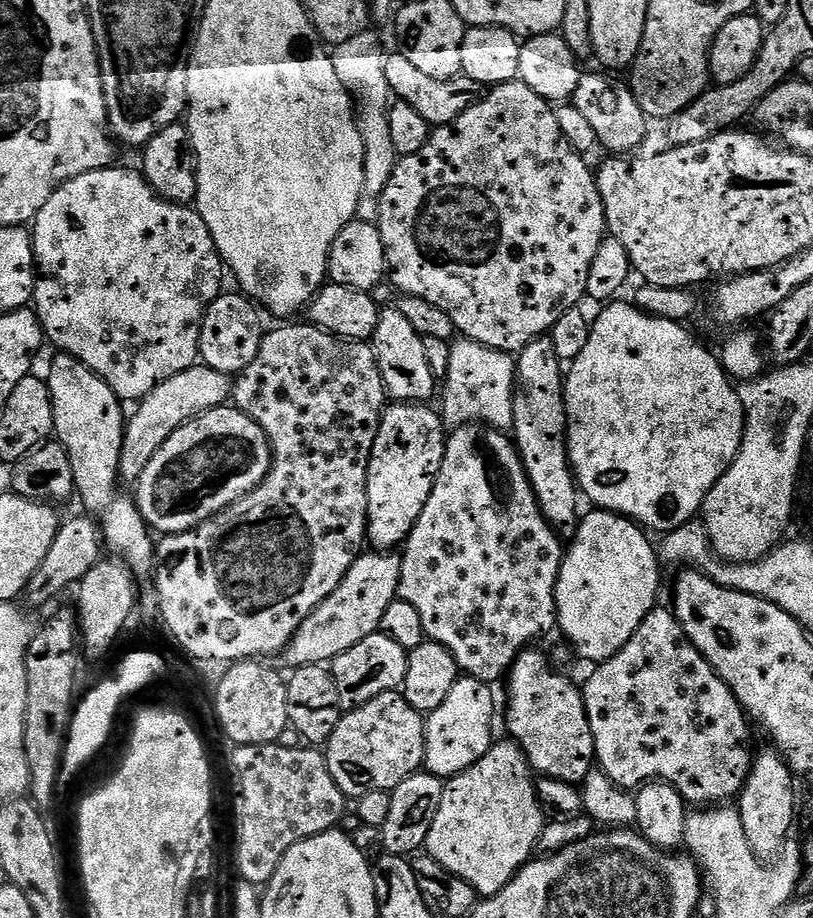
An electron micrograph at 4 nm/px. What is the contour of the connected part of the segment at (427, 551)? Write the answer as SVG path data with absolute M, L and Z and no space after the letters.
M485 423L461 424L459 427L453 427L446 436L442 466L436 475L430 498L402 548L399 599L410 602L410 606L415 606L418 615L422 618L425 637L433 644L446 646L446 650L450 650L454 662L460 667L463 675L473 676L474 679L481 680L483 684L489 686L495 685L495 680L503 681L507 677L512 663L520 657L520 653L525 648L536 642L543 632L557 627L556 583L562 559L562 544L560 548L559 538L561 539L557 529L549 524L538 506L536 495L530 486L524 463L520 461L520 453L516 451L515 443L503 431L489 427Z

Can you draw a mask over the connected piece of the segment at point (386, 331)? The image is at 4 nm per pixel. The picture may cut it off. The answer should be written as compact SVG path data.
M388 306L380 313L380 321L374 330L372 352L382 374L385 393L396 402L428 402L438 392L438 381L430 370L430 361L426 358L424 337L414 330L409 319L395 306Z

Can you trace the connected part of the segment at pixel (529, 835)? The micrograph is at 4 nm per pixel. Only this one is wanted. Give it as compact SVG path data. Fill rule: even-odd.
M493 743L492 749L478 758L474 766L445 783L442 806L438 806L438 814L434 814L430 834L424 843L427 855L442 862L450 874L458 874L458 878L470 882L480 898L498 894L498 890L506 887L517 872L533 859L537 851L536 843L546 823L546 812L537 795L537 781L534 778L532 780L534 769L516 743L507 743Z

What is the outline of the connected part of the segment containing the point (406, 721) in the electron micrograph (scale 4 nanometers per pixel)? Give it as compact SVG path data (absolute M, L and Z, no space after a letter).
M399 691L378 694L362 707L345 711L326 745L330 774L334 774L334 782L345 797L359 798L374 790L391 792L421 771L426 750L425 723L425 713L414 710Z

